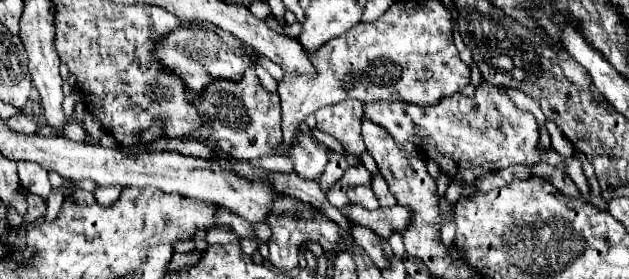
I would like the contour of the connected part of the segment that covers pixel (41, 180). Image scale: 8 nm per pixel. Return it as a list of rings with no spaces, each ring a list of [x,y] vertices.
[[[18,161],[18,177],[20,177],[20,185],[34,195],[40,197],[48,197],[52,187],[48,183],[48,171],[44,167],[40,167],[38,163],[30,163],[30,161]]]

